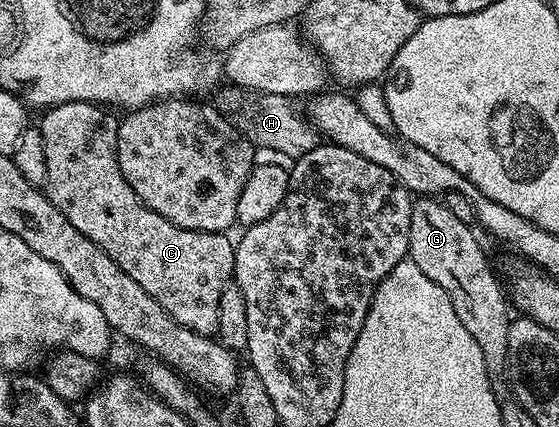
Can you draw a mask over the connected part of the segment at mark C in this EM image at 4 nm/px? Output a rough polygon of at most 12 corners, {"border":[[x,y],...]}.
{"border":[[117,115],[38,122],[48,199],[179,326],[215,335],[227,233],[170,224],[118,168]]}

